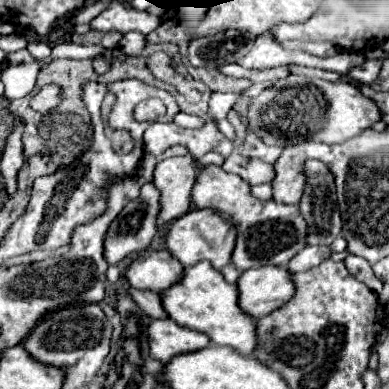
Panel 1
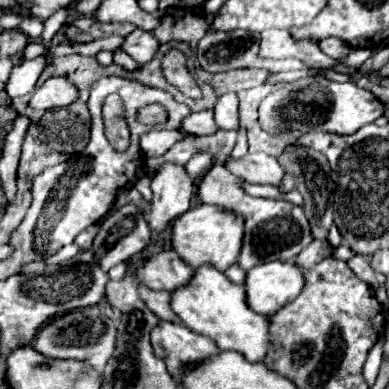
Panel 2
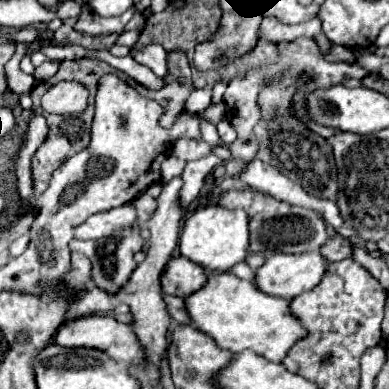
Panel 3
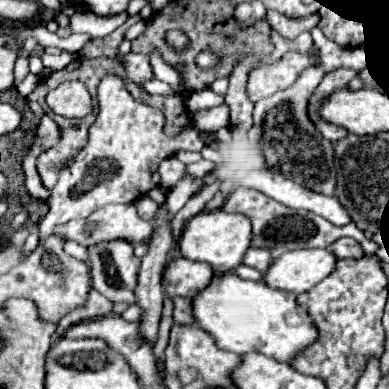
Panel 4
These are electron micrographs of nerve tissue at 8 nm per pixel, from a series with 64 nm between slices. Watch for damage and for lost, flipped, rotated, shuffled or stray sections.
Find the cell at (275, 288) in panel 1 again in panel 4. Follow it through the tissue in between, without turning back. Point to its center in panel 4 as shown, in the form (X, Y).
(300, 271)

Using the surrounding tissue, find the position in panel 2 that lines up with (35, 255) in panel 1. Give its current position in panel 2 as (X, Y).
(33, 260)

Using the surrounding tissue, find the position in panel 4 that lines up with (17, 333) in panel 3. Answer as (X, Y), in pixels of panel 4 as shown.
(20, 332)

